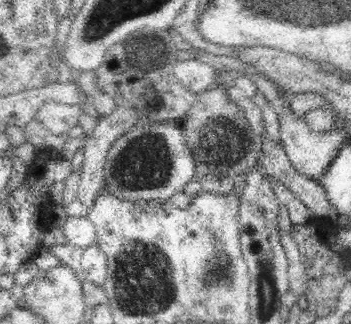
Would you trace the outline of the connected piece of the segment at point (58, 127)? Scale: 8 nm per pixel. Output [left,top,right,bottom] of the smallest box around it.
[33,100,81,135]

